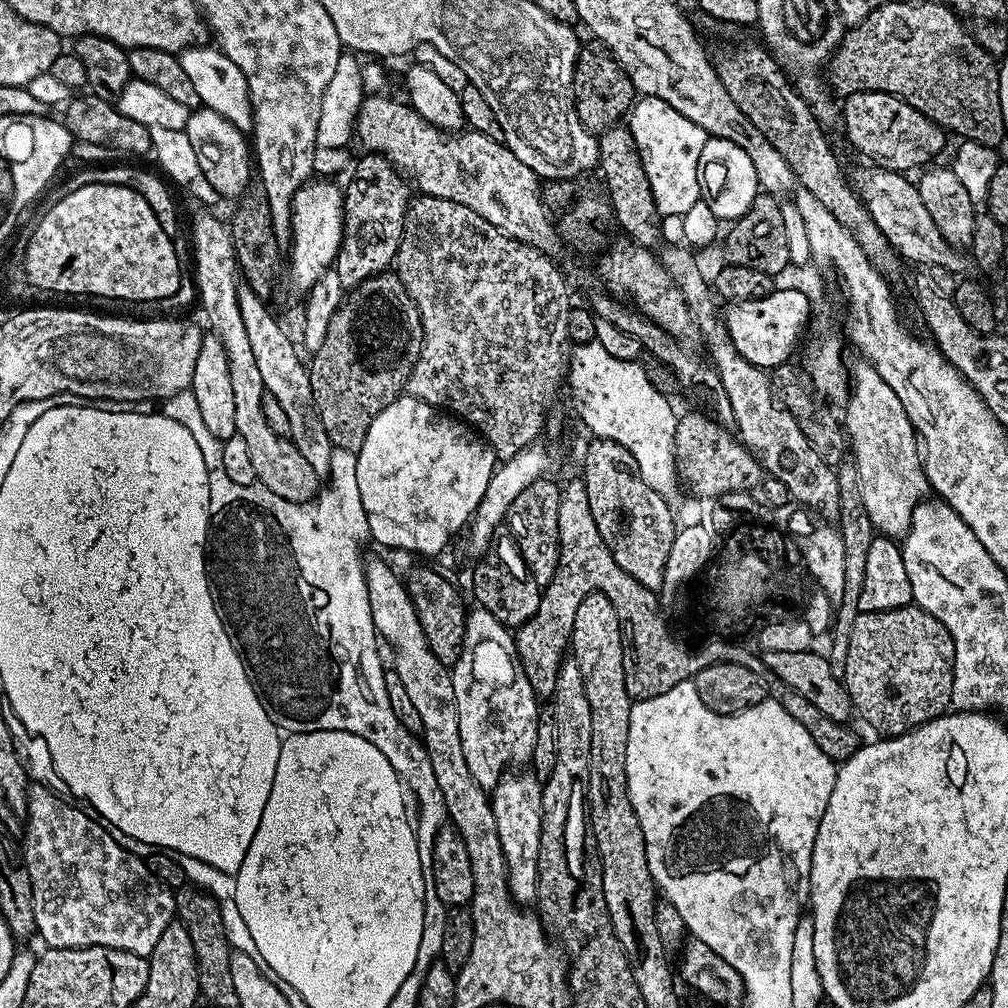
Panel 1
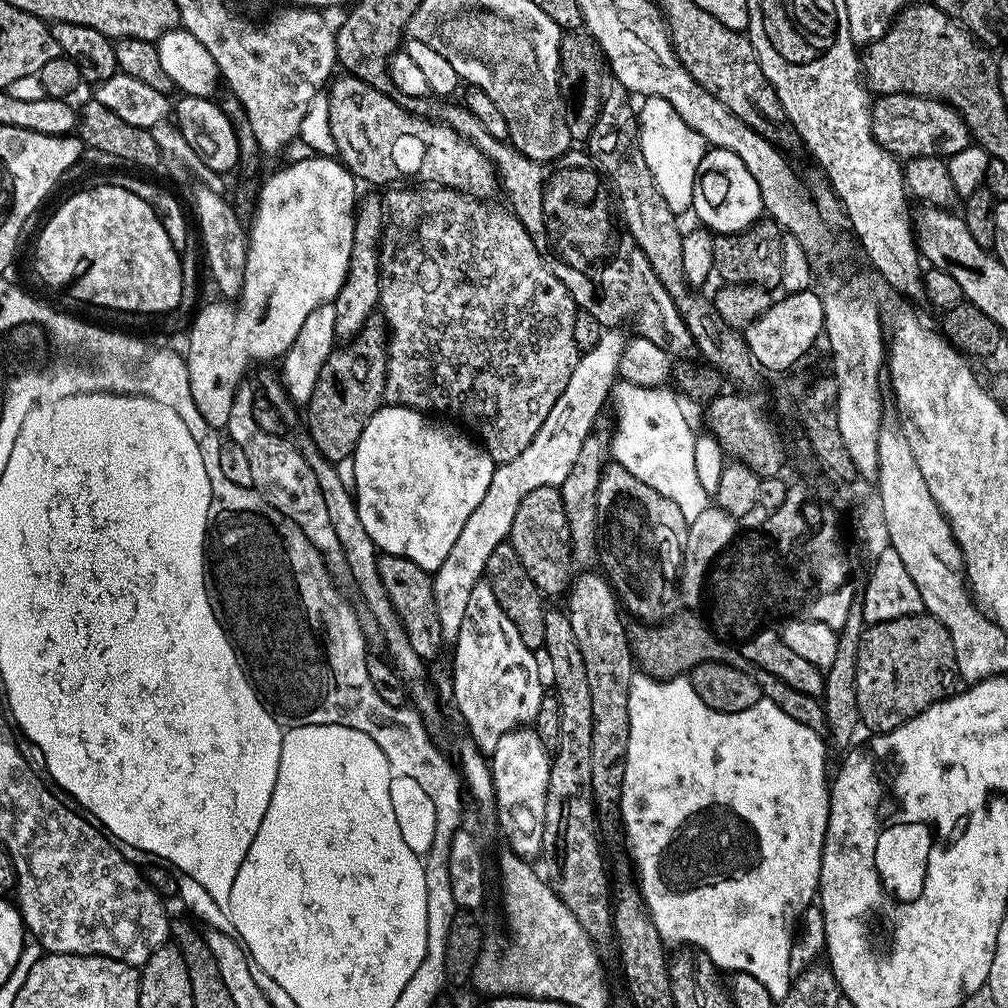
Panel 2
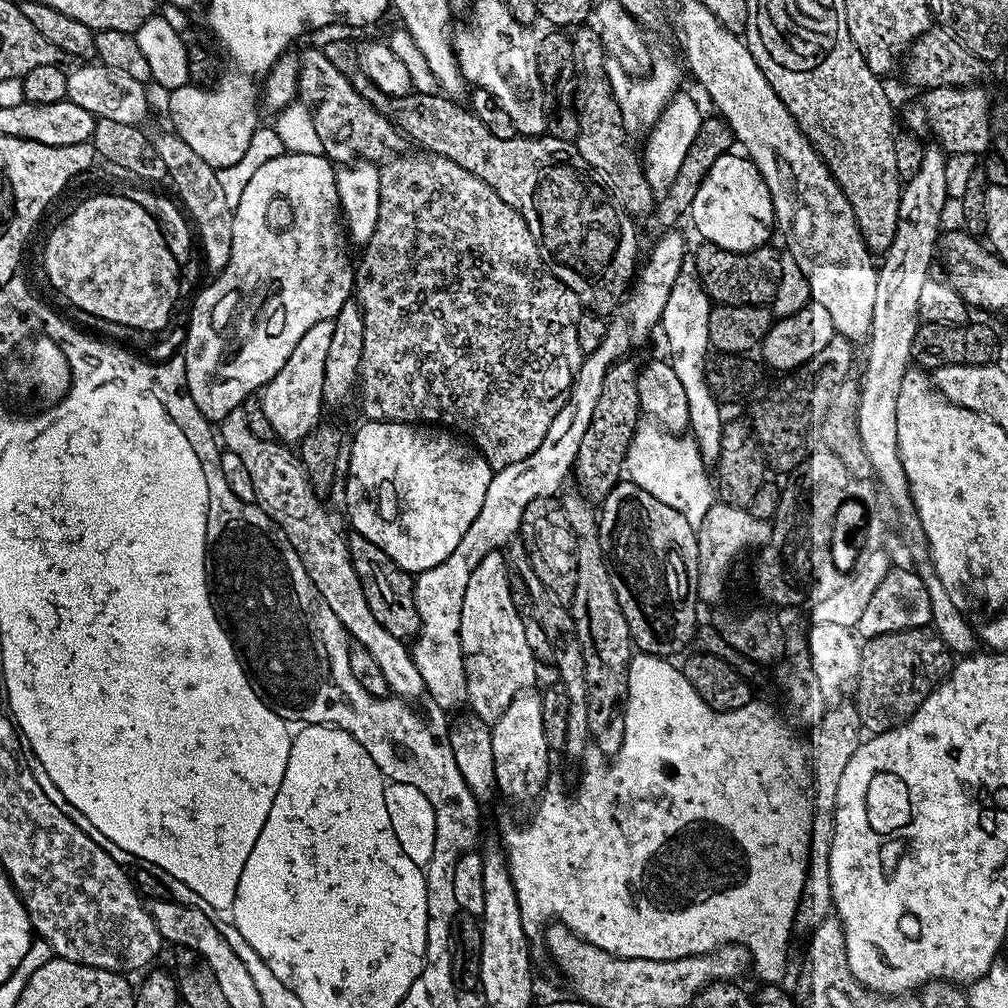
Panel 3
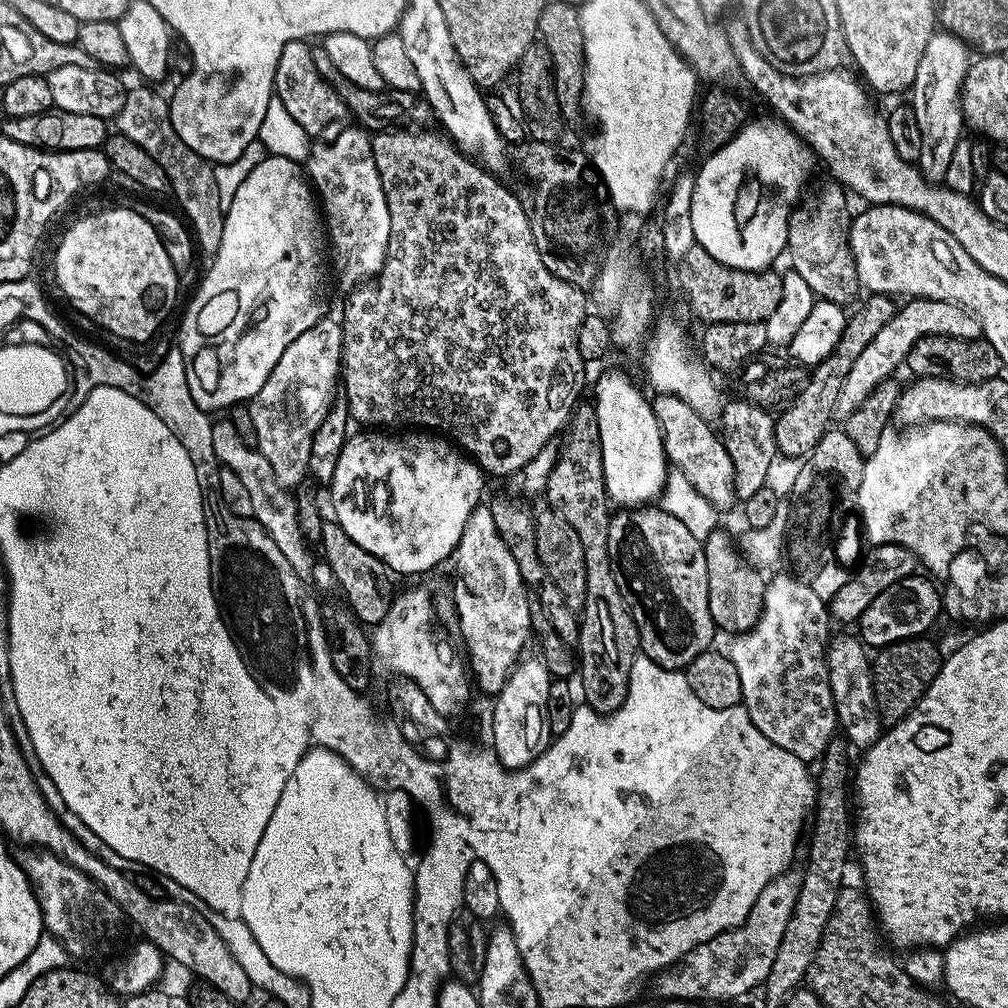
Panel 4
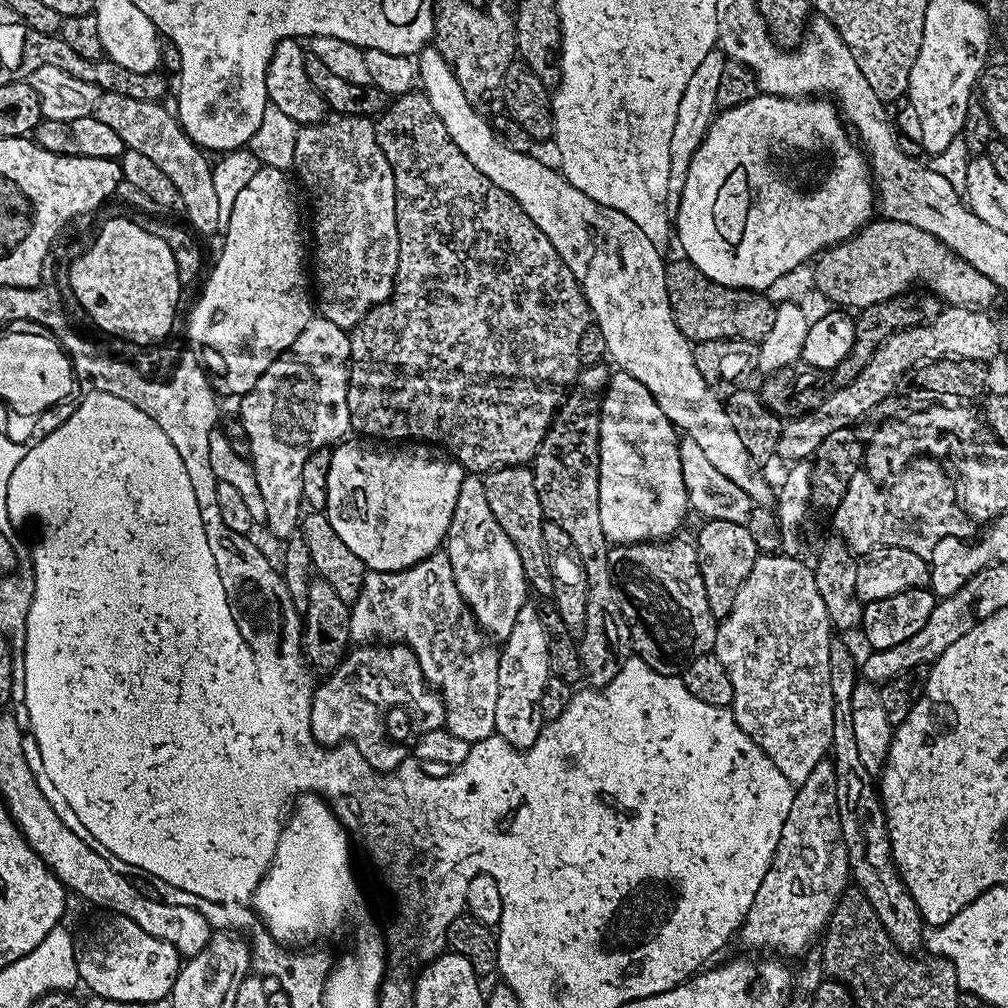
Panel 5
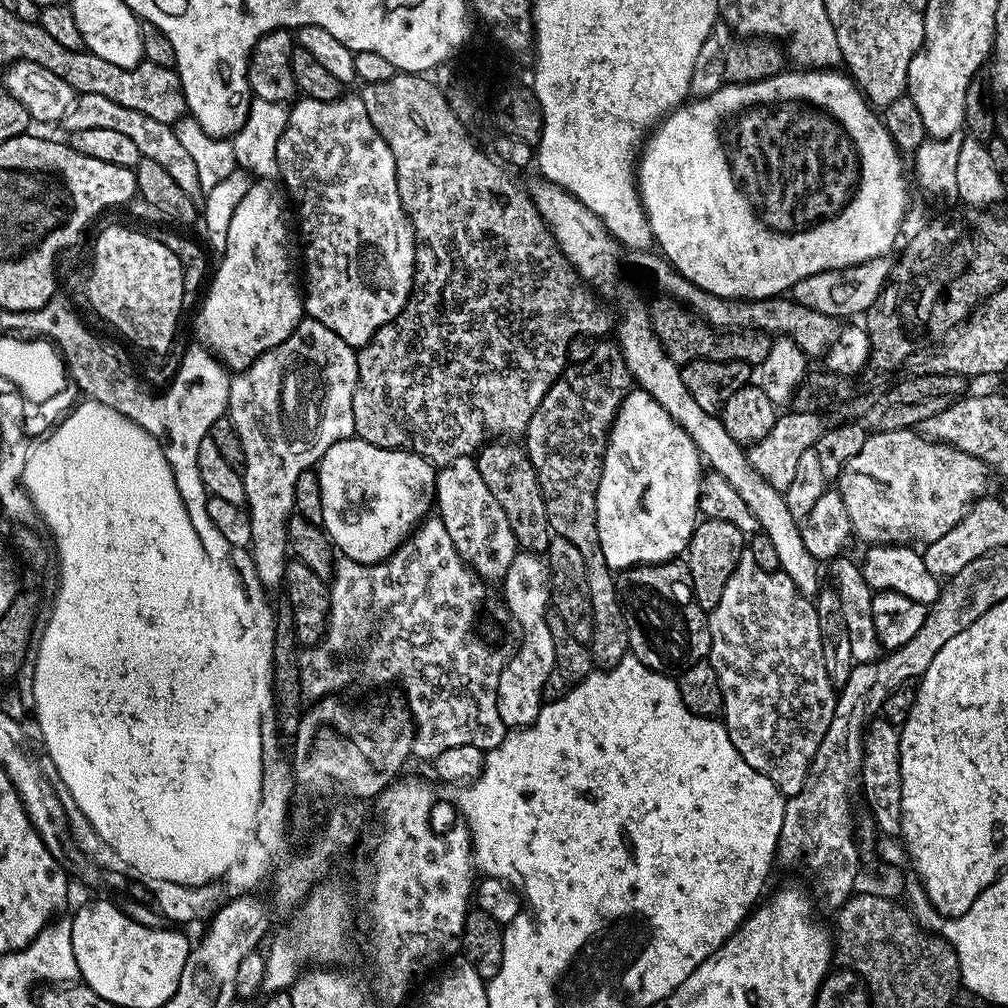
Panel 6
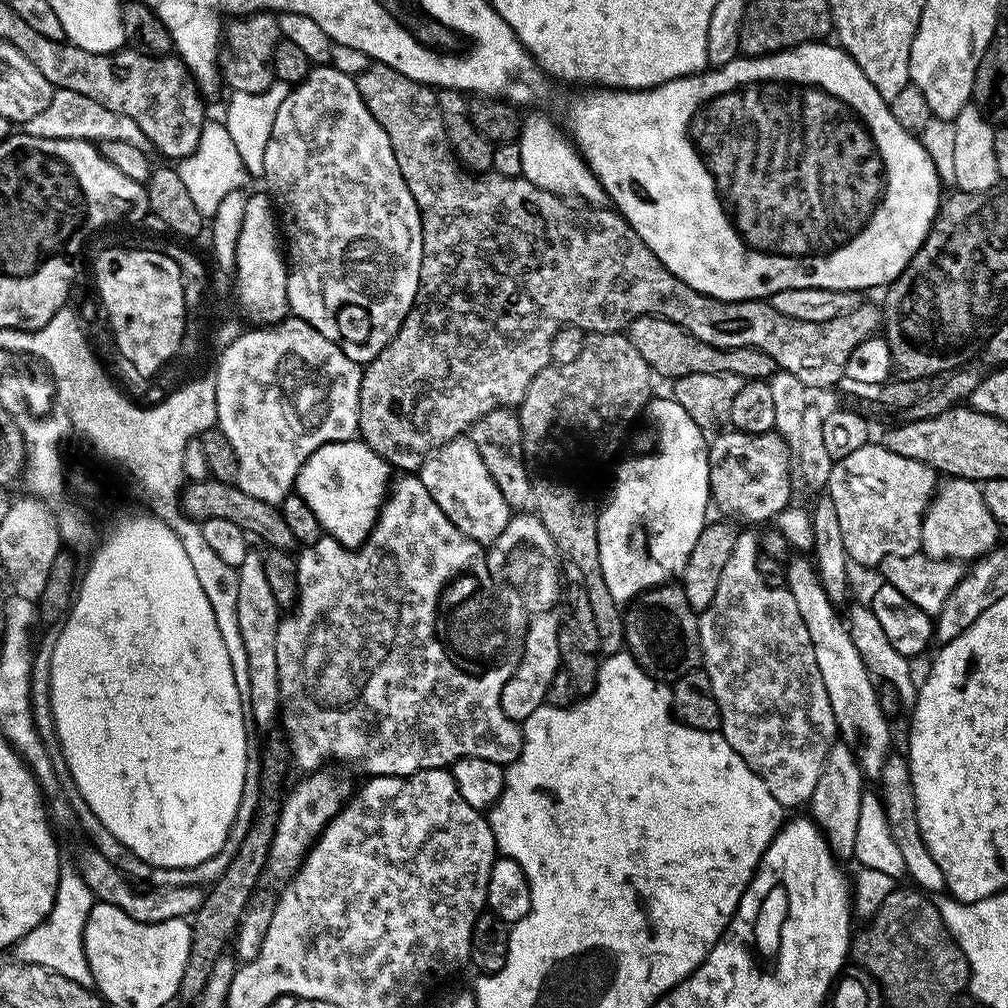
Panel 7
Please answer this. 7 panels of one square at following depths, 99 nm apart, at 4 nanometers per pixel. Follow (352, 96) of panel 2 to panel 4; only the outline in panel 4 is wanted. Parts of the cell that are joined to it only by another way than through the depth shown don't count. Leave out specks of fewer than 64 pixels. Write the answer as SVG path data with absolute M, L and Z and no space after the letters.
M295 40L282 46L282 58L278 58L274 94L282 100L291 118L302 126L310 138L327 142L333 140L349 123L348 108L342 98L323 80L314 66L312 48L305 41Z

